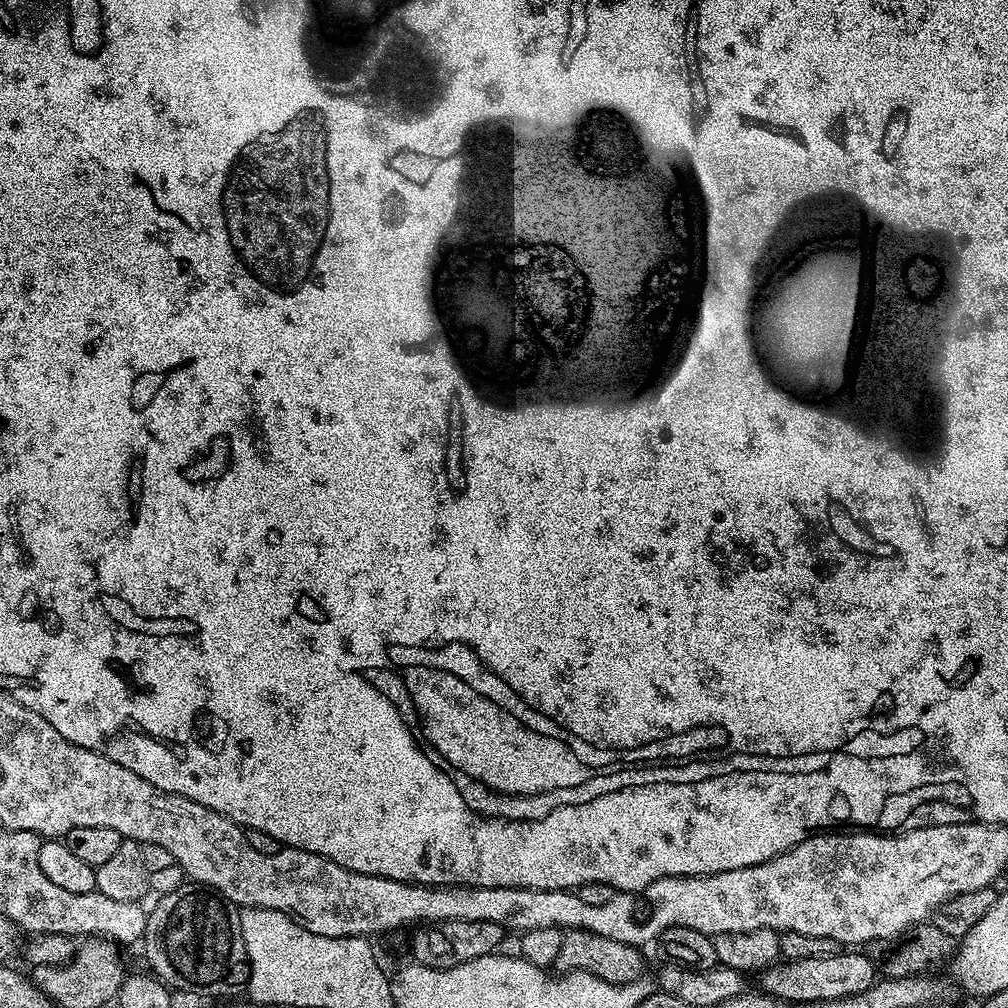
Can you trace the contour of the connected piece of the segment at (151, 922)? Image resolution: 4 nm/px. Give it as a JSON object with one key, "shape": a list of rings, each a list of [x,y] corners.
{"shape":[[[185,882],[157,900],[148,912],[142,941],[144,956],[153,968],[149,969],[172,990],[181,988],[200,996],[235,997],[243,993],[248,987],[250,966],[242,942],[241,909],[195,882]]]}

